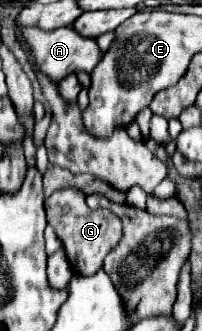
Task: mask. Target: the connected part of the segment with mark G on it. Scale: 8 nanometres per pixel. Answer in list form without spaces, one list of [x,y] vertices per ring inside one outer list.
[[[75,187],[59,189],[49,199],[45,199],[47,209],[47,223],[55,229],[57,237],[65,245],[67,259],[75,273],[81,275],[93,275],[103,267],[103,259],[109,255],[109,251],[115,249],[115,243],[119,243],[123,235],[123,223],[121,219],[115,219],[108,209],[89,209],[85,205],[85,193]]]

